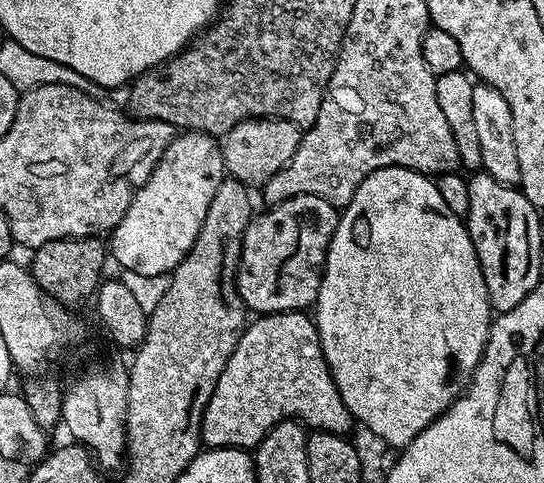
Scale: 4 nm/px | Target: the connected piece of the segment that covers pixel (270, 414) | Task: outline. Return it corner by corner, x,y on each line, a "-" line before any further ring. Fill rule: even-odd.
302,310
261,314
254,320
257,320
254,324
253,321
246,323
227,366
223,366
223,374
219,374
211,402
207,402
207,410
203,410
202,445
206,449
253,450
276,424
284,420
296,420
309,430
345,436
355,421
347,406
343,406
343,398
331,378
314,317

